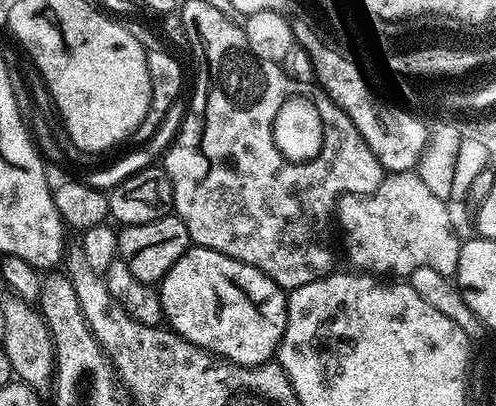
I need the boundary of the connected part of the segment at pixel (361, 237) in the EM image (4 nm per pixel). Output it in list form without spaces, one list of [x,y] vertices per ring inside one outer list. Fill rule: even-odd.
[[[416,171],[411,172],[391,172],[386,175],[385,179],[381,181],[381,185],[368,194],[345,194],[338,200],[335,207],[335,220],[336,223],[341,223],[341,232],[345,235],[345,252],[349,255],[349,260],[354,269],[361,274],[372,274],[377,278],[385,278],[390,272],[390,277],[405,278],[408,277],[410,272],[419,270],[419,266],[431,266],[431,270],[439,270],[439,274],[443,274],[446,278],[452,277],[457,271],[459,266],[459,254],[461,253],[462,241],[457,240],[457,232],[453,229],[453,220],[449,217],[450,205],[446,201],[435,198],[435,194],[431,194],[431,189],[425,185],[423,178],[417,176]]]

